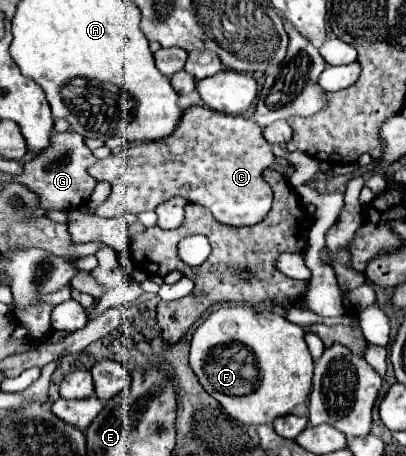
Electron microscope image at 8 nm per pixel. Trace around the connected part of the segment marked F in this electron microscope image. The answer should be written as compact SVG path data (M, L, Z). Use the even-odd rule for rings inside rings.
M222 306L220 310L212 312L212 314L196 328L196 332L194 332L194 336L192 336L192 342L190 342L190 366L192 366L194 374L198 376L200 384L204 386L204 390L206 390L212 398L216 398L232 418L236 418L238 422L244 422L244 424L254 424L254 426L258 426L258 424L272 424L278 416L286 416L286 414L290 414L298 404L304 404L304 402L308 400L308 394L310 394L310 388L312 388L312 370L314 370L314 366L312 366L312 356L310 356L308 346L306 346L306 342L304 342L304 330L302 330L300 326L288 322L284 316L278 316L278 314L274 314L274 312L256 312L256 310L250 308L250 306Z

